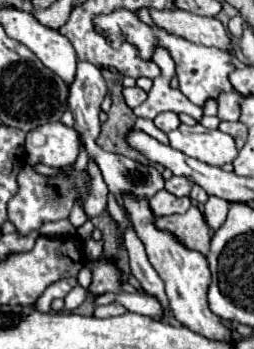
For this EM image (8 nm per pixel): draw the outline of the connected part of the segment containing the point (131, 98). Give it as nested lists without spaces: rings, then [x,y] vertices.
[[[131,87],[131,89],[123,89],[123,97],[125,97],[127,105],[131,109],[135,109],[137,105],[141,105],[147,99],[147,93],[143,89],[139,89],[139,87]]]

